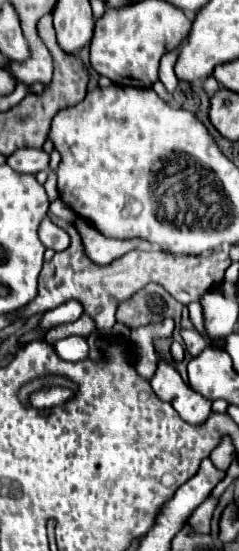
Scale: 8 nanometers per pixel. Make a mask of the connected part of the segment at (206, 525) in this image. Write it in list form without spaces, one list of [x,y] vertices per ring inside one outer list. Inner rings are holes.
[[[206,498],[196,510],[194,510],[194,514],[190,516],[190,528],[192,528],[192,532],[196,532],[196,534],[208,534],[210,532],[210,518],[212,518],[212,512],[214,512],[214,506],[216,506],[216,498]]]

